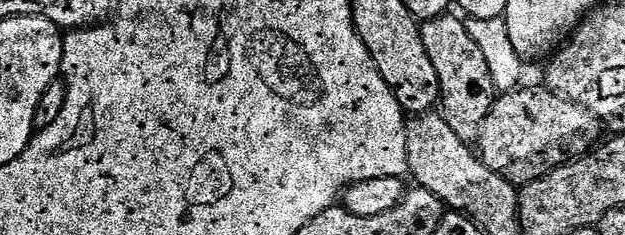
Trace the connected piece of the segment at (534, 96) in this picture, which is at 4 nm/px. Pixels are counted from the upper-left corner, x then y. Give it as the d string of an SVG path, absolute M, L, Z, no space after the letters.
M544 86L506 91L481 126L479 158L509 183L526 185L566 163L588 155L602 142L603 124L595 113Z

